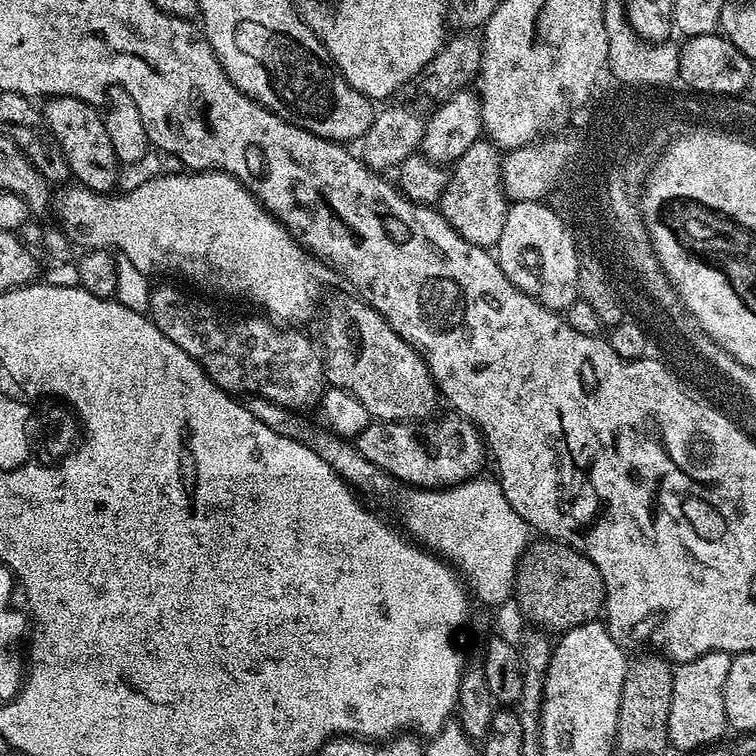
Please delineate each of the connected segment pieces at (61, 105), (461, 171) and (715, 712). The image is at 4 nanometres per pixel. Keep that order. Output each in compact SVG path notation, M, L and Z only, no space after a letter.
M53 96L42 104L46 126L54 134L66 162L70 166L75 183L105 194L117 187L118 161L114 146L106 135L103 115L93 105L76 96Z
M476 140L462 158L451 165L448 185L440 198L438 211L446 222L462 236L479 248L491 249L502 238L502 226L506 226L506 214L510 201L504 195L500 177L501 149L491 140Z
M707 652L684 664L676 664L672 674L672 697L668 738L671 747L703 749L721 739L728 724L724 709L726 674L730 674L732 656L726 652Z

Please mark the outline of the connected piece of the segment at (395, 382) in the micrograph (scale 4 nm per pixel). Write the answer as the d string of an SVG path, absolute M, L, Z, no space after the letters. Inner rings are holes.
M336 296L324 308L324 317L320 320L320 340L318 339L318 348L322 353L324 362L324 378L331 387L341 388L343 392L349 392L354 398L358 398L358 402L362 402L362 406L366 406L369 417L376 422L424 422L433 415L432 412L436 408L436 400L438 401L438 389L436 382L433 380L428 364L421 358L413 348L405 342L405 340L395 332L387 322L366 302L356 298L354 300L350 296Z

